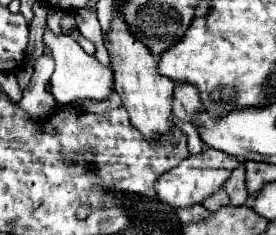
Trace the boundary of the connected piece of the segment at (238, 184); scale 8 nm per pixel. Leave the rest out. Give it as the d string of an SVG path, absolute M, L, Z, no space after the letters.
M239 164L239 168L233 170L231 178L225 182L225 192L229 194L229 206L243 206L247 204L247 188L245 188L245 166Z

